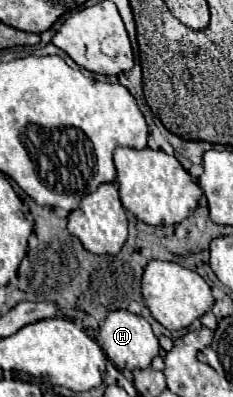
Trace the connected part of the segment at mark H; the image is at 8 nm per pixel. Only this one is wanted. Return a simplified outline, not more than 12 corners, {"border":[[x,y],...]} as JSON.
{"border":[[115,310],[99,344],[117,368],[149,368],[159,340],[143,316]]}

